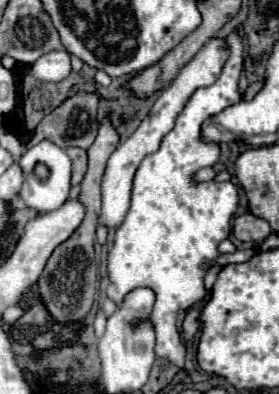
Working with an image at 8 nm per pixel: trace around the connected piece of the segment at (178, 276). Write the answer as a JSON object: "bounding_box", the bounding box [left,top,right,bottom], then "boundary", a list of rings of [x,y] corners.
{"bounding_box":[106,31,244,367],"boundary":[[[232,31],[226,39],[230,51],[228,61],[222,67],[220,77],[202,89],[196,89],[184,109],[178,113],[174,129],[164,135],[160,149],[146,155],[134,175],[132,205],[124,223],[116,229],[114,245],[108,251],[108,275],[110,285],[106,295],[122,305],[126,293],[148,287],[156,295],[156,303],[150,315],[156,331],[154,353],[158,359],[166,359],[170,365],[184,367],[186,345],[180,337],[176,317],[180,311],[188,311],[194,303],[206,295],[204,275],[220,255],[218,243],[228,239],[232,233],[230,221],[238,211],[240,195],[234,183],[196,183],[194,175],[202,167],[216,165],[220,159],[220,145],[206,143],[200,127],[204,119],[218,115],[222,109],[242,101],[238,93],[238,79],[242,73],[244,45],[238,31]]]}

